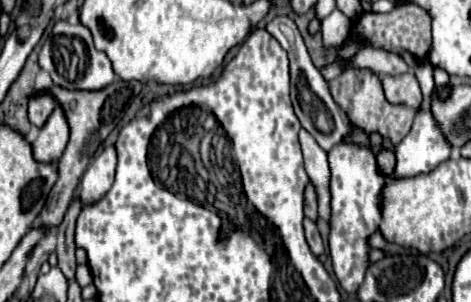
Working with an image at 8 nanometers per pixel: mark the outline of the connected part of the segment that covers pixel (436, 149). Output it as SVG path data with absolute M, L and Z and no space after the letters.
M402 51L400 55L414 69L415 76L421 88L423 101L420 107L418 107L418 115L414 117L414 123L412 123L410 133L396 147L396 169L394 169L394 177L414 177L414 175L420 175L420 173L430 173L434 167L438 167L440 163L444 163L450 157L450 143L444 137L438 121L434 119L434 115L430 112L430 98L434 88L434 66L430 62L416 64L414 57L408 51Z

